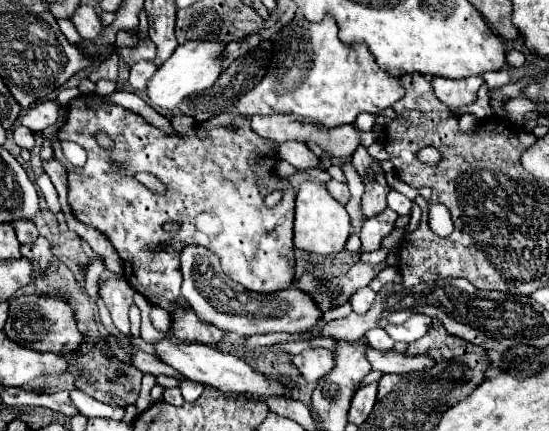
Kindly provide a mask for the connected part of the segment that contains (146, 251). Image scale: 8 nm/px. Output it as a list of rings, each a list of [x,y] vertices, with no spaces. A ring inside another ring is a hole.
[[[79,95],[69,105],[67,121],[57,131],[57,141],[51,147],[55,157],[67,167],[73,215],[109,237],[115,251],[125,261],[123,273],[131,287],[153,305],[169,311],[169,333],[183,343],[215,345],[221,341],[223,333],[211,323],[197,319],[195,311],[181,295],[183,275],[179,255],[183,247],[189,245],[207,247],[219,257],[225,275],[257,293],[281,291],[293,283],[295,191],[287,179],[273,173],[279,163],[275,145],[273,141],[257,137],[245,115],[223,113],[199,123],[191,133],[179,135],[159,131],[141,115],[109,105],[97,95]],[[231,123],[237,125],[237,131],[225,129],[225,125]],[[99,131],[113,141],[111,151],[99,147],[95,139]],[[61,141],[75,141],[87,151],[85,167],[73,167],[63,157]],[[109,161],[119,161],[121,167],[115,169]],[[137,171],[157,177],[165,185],[165,193],[153,193],[139,183],[135,179]],[[275,189],[283,189],[285,195],[281,203],[267,207],[263,201]],[[167,221],[179,223],[179,231],[165,233],[165,229],[159,229]]]

